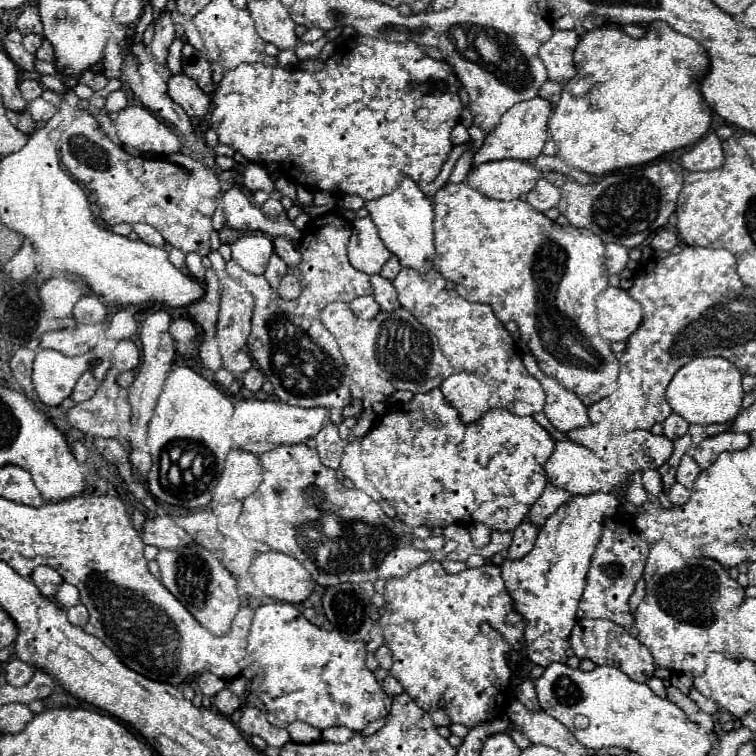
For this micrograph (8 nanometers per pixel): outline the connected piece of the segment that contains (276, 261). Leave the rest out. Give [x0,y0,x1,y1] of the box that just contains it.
[264,254,288,290]

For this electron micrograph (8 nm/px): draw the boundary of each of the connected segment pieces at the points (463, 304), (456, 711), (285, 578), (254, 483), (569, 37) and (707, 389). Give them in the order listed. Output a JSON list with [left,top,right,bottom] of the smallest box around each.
[[392,268,544,416],[378,562,522,728],[250,552,314,604],[214,448,262,502],[538,30,578,84],[666,358,742,426]]

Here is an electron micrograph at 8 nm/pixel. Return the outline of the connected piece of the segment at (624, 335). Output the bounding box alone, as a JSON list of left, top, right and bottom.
[596,286,644,342]

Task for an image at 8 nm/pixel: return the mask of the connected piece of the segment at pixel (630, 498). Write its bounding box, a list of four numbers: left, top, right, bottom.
[626,472,648,506]

